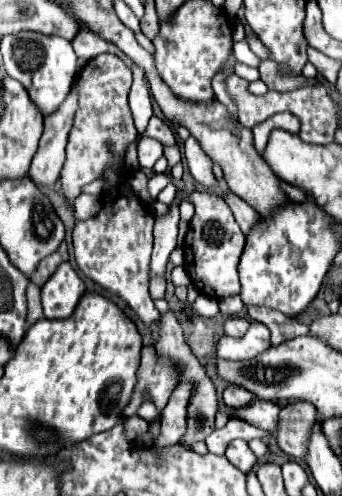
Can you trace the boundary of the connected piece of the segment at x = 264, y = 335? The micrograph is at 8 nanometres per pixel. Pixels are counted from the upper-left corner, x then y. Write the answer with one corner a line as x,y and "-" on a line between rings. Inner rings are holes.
252,322
242,338
232,338
228,334
220,336
216,352
220,358
226,360
250,360
268,346
270,346
270,330
264,324

